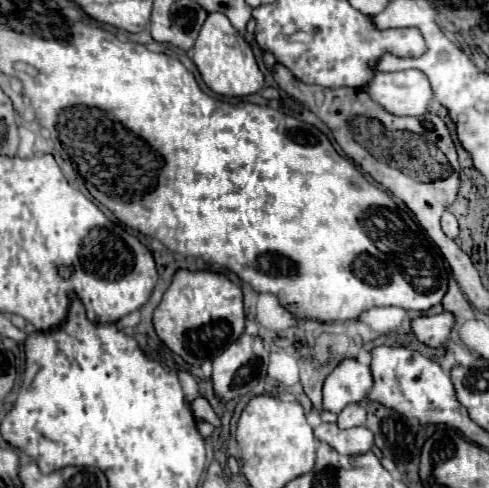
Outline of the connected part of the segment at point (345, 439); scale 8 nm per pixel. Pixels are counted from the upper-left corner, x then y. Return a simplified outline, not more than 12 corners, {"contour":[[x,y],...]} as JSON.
{"contour":[[319,424],[315,438],[339,454],[357,456],[373,448],[367,428],[341,430]]}

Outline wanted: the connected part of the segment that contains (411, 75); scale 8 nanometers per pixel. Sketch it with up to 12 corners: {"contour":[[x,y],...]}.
{"contour":[[421,70],[375,72],[367,94],[395,116],[421,116],[433,90]]}

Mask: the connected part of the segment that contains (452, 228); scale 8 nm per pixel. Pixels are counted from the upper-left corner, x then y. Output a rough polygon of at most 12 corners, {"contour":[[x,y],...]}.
{"contour":[[451,212],[443,214],[441,226],[449,238],[459,236],[459,224]]}

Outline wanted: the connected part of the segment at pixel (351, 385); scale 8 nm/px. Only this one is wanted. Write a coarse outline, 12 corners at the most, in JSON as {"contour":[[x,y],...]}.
{"contour":[[343,360],[325,380],[323,408],[339,414],[373,386],[369,366]]}

